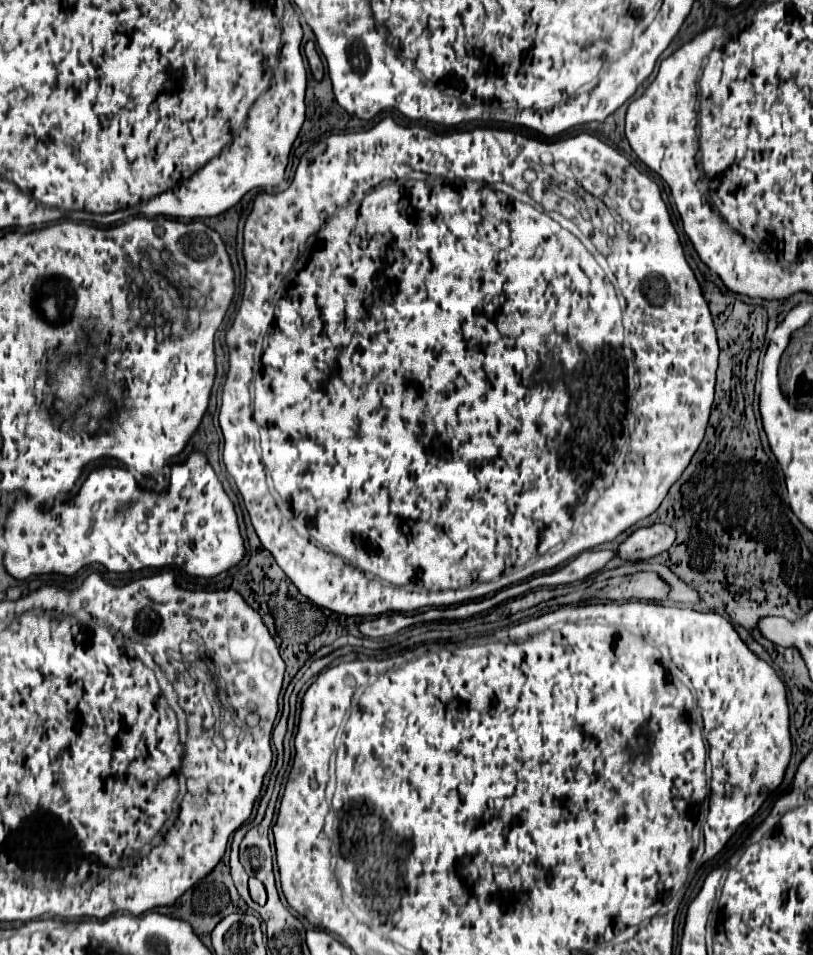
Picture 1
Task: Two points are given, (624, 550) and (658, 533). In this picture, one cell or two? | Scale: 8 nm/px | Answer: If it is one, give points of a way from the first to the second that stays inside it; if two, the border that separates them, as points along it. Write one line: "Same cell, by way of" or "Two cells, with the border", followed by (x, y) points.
Same cell, by way of (641, 541)

